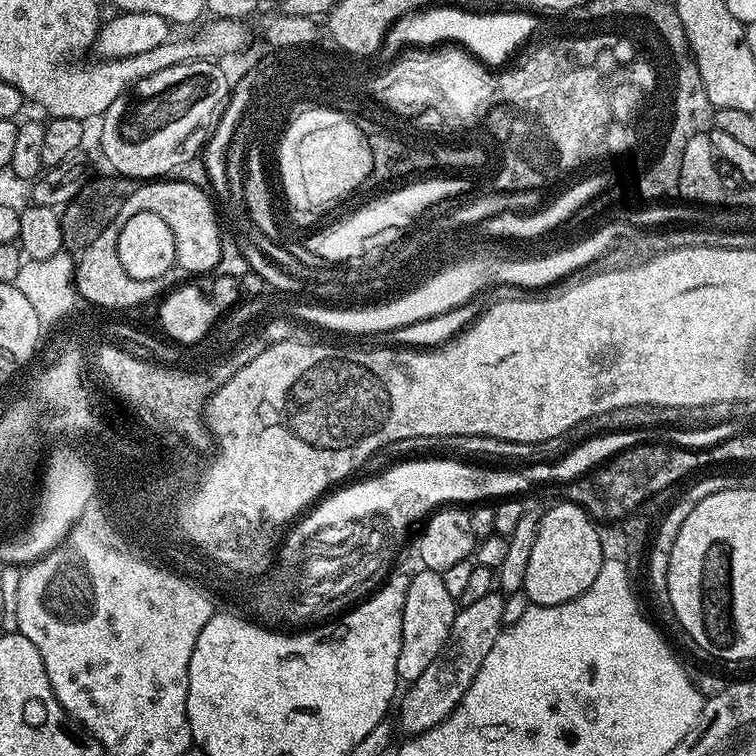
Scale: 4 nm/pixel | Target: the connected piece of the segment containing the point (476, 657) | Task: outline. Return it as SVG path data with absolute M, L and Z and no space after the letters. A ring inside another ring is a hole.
M493 590L486 598L478 598L478 602L463 605L457 611L448 640L444 649L426 666L422 678L411 681L407 685L408 693L399 701L400 728L409 737L419 736L421 732L438 726L462 702L466 690L474 682L478 670L482 670L482 661L490 654L494 642L498 642L502 629L505 627L502 618L504 596Z

